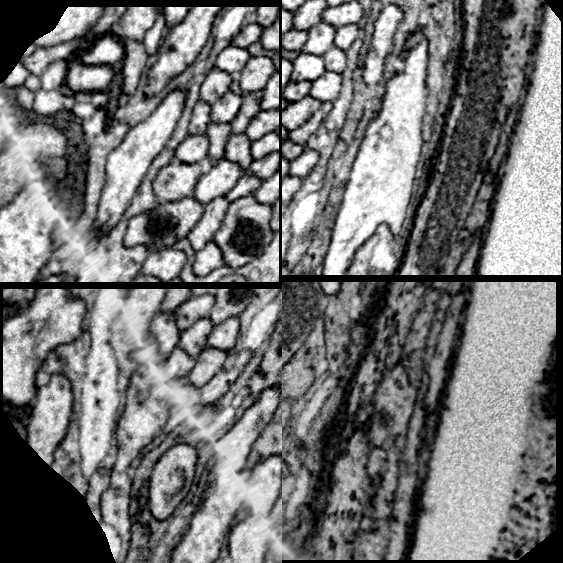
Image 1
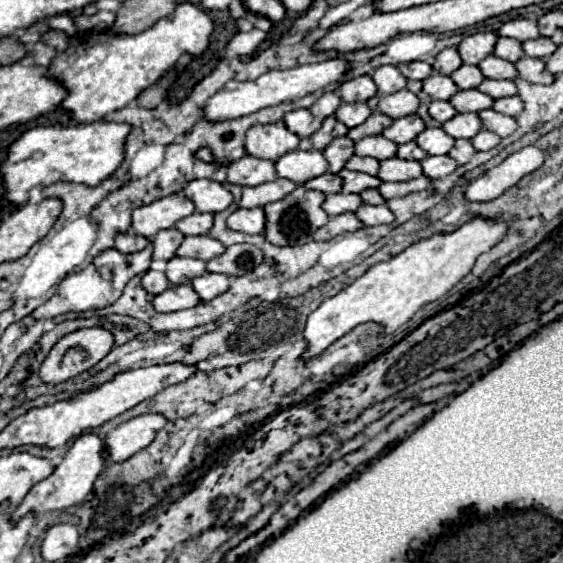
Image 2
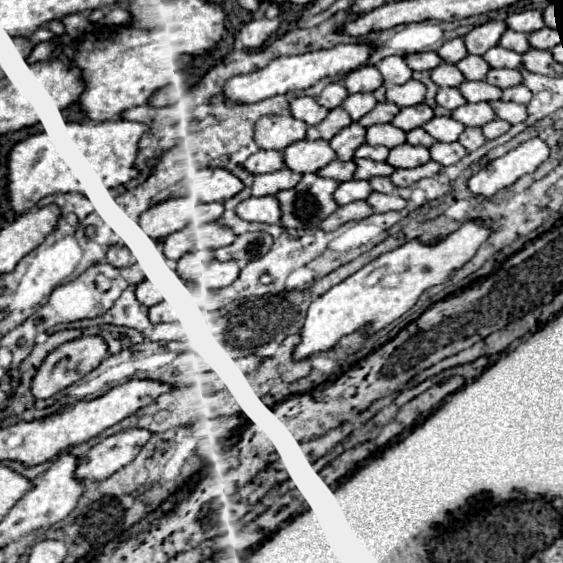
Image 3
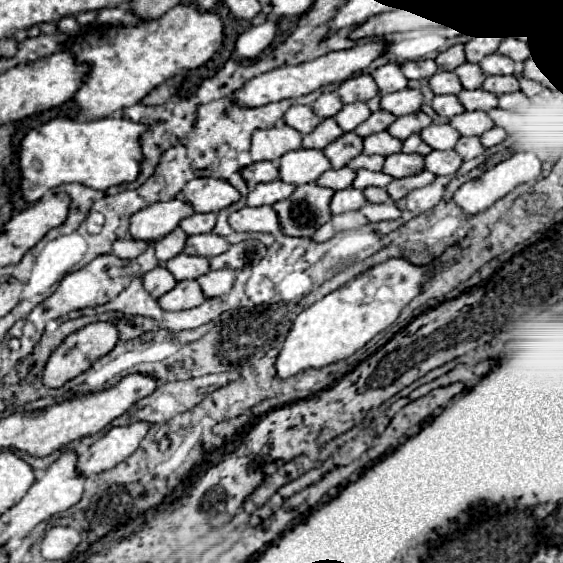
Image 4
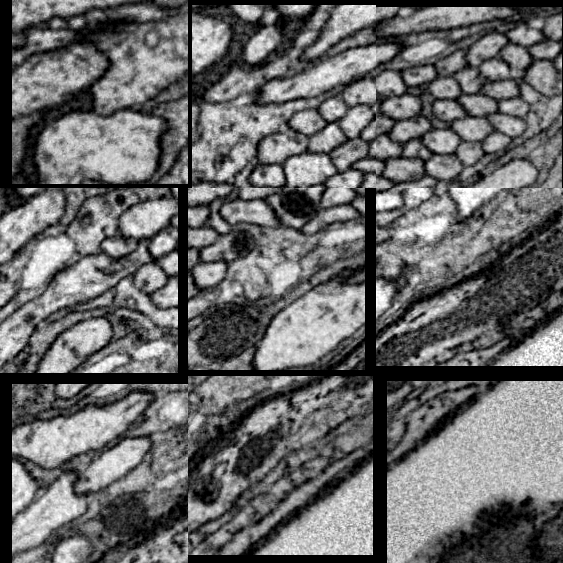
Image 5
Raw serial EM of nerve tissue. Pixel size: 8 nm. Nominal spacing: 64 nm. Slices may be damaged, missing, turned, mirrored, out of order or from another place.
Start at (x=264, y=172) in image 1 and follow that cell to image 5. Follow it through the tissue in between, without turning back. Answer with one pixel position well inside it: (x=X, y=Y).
(x=372, y=182)

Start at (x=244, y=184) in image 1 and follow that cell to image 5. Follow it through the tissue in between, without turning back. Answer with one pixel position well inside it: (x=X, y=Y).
(x=344, y=183)

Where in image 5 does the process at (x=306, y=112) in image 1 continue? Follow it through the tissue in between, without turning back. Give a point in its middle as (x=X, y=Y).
(x=399, y=170)

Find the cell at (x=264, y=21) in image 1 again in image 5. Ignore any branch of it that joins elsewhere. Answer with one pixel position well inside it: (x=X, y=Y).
(x=455, y=63)

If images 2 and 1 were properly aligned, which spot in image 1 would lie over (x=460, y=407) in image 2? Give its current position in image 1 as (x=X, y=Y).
(x=493, y=257)

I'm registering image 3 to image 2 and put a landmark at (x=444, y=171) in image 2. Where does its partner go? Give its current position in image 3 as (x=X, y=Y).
(x=452, y=160)

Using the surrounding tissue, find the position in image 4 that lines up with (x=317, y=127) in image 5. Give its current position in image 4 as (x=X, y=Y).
(x=313, y=123)

